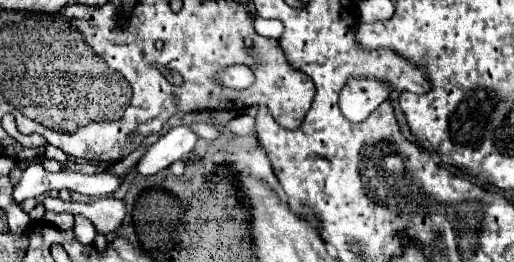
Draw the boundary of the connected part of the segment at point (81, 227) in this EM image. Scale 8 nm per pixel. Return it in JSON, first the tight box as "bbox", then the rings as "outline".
{"bbox":[74,216,96,244],"outline":[[[76,216],[76,224],[74,224],[74,236],[76,236],[76,240],[78,242],[82,242],[82,244],[90,244],[90,242],[94,242],[94,238],[96,238],[96,232],[94,232],[94,226],[92,226],[92,222],[90,220],[86,220],[84,216]]]}

